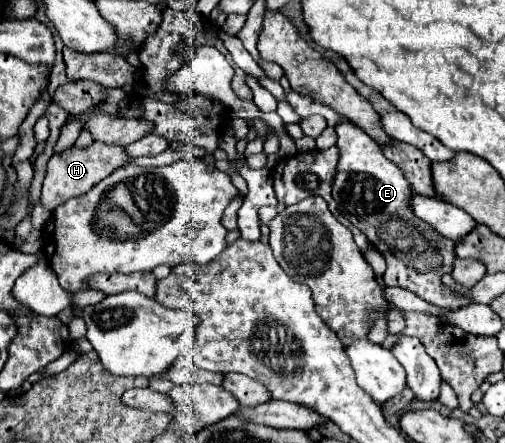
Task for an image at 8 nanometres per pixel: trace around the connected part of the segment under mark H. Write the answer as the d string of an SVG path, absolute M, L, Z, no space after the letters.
M96 141L82 149L74 145L62 153L54 153L46 165L46 177L44 177L44 185L42 185L40 203L46 209L54 211L60 203L66 203L68 199L90 191L92 185L106 179L114 169L126 165L128 159L130 159L130 155L124 151L122 145L106 145L106 143L96 143Z

